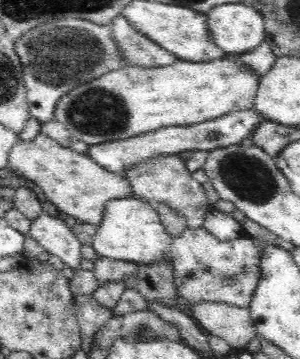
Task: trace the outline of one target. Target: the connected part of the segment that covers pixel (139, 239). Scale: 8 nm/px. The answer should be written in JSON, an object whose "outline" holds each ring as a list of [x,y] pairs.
{"outline":[[[134,195],[129,198],[108,201],[101,224],[97,227],[97,233],[93,238],[93,247],[99,257],[132,261],[138,266],[169,265],[173,268],[178,297],[184,297],[192,305],[210,301],[211,303],[226,303],[235,307],[249,308],[254,299],[256,286],[260,285],[262,277],[264,277],[265,247],[257,238],[243,234],[238,238],[232,238],[231,241],[220,241],[203,226],[196,229],[188,227],[180,236],[174,236],[168,233],[155,206]]]}

